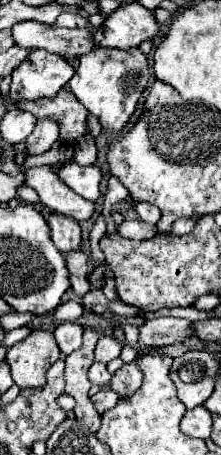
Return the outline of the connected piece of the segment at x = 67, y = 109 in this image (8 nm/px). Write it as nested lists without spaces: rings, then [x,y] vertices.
[[[62,89],[54,99],[40,99],[34,103],[18,103],[16,105],[22,111],[30,111],[38,119],[52,117],[60,123],[60,139],[66,143],[74,143],[86,133],[86,117],[88,111],[78,103],[78,99]]]

